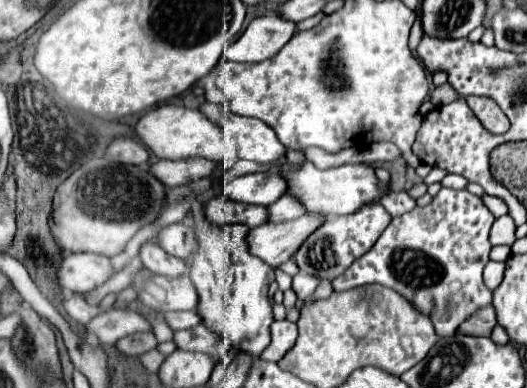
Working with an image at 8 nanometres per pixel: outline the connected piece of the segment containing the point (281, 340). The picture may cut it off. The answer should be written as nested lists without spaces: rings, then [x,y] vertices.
[[[274,321],[272,325],[270,325],[270,337],[272,337],[272,341],[270,341],[270,345],[268,345],[268,349],[260,355],[262,359],[266,359],[266,361],[280,361],[284,355],[286,355],[286,351],[296,343],[296,337],[298,337],[298,329],[296,329],[296,325],[294,323],[290,323],[290,321]]]

